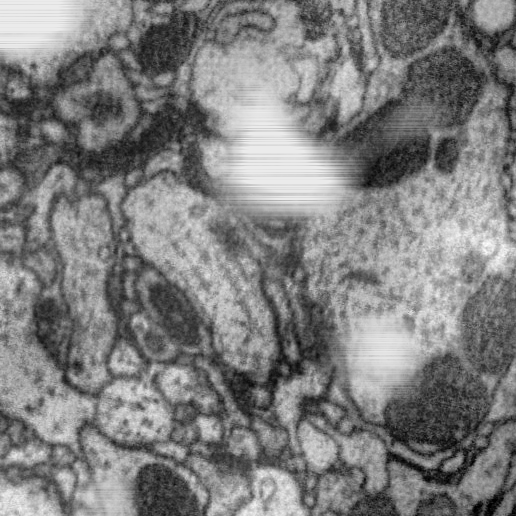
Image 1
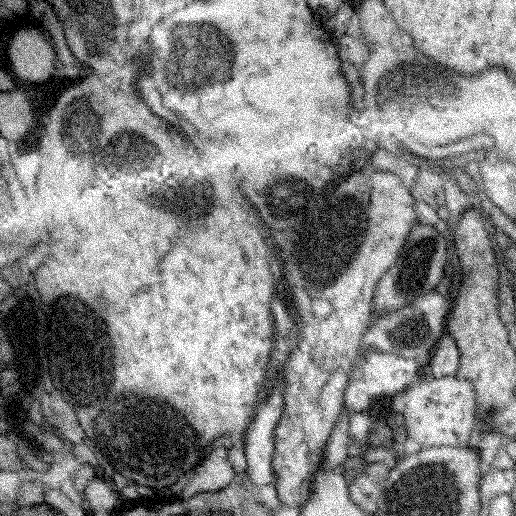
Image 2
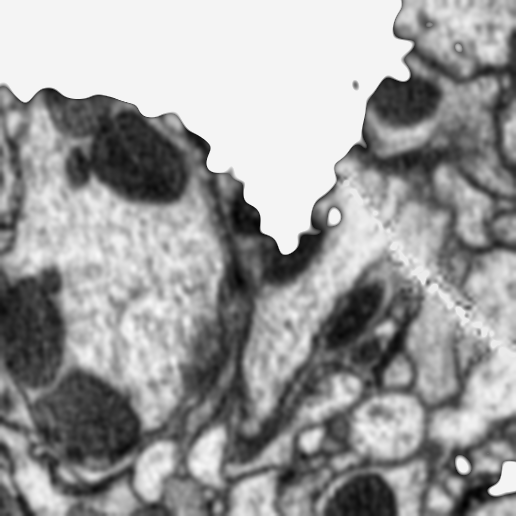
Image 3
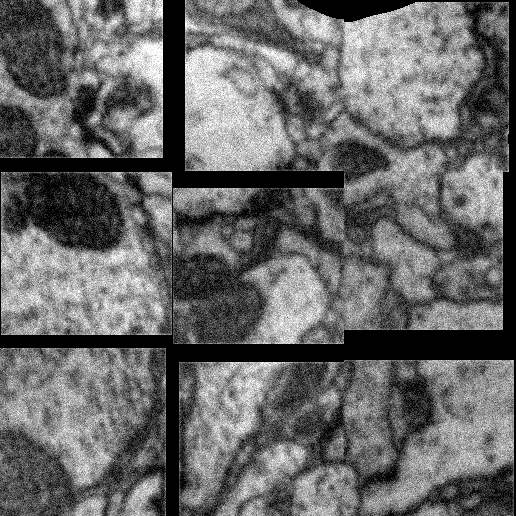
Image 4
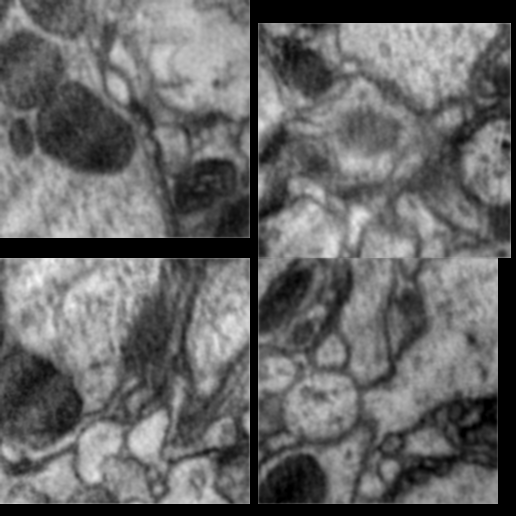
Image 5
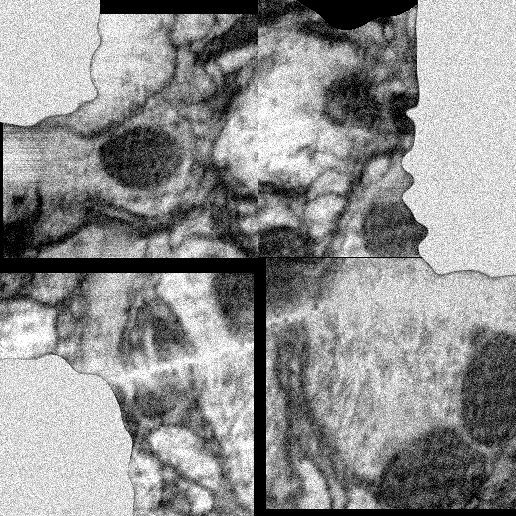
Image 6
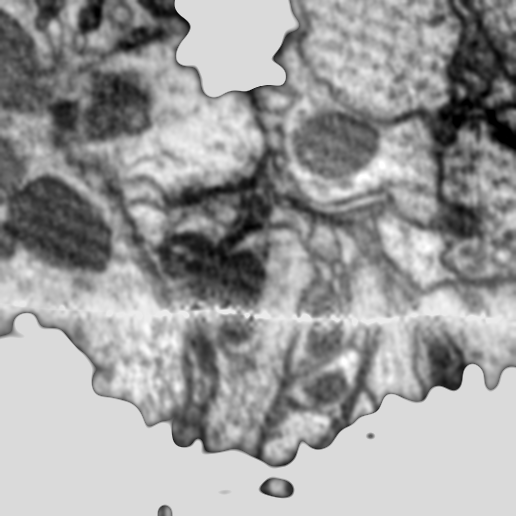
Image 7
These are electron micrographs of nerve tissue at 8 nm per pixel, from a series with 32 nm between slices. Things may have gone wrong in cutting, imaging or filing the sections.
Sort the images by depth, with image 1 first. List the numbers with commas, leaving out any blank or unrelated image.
1, 5, 3, 4, 6, 7, 2

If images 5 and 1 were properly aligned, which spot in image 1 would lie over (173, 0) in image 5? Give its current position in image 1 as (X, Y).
(295, 19)

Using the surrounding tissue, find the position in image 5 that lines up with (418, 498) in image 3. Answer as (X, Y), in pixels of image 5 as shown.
(350, 480)

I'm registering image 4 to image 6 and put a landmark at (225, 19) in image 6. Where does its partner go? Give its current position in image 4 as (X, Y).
(292, 20)

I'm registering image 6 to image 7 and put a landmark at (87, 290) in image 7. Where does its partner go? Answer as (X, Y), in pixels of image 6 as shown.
(401, 275)

